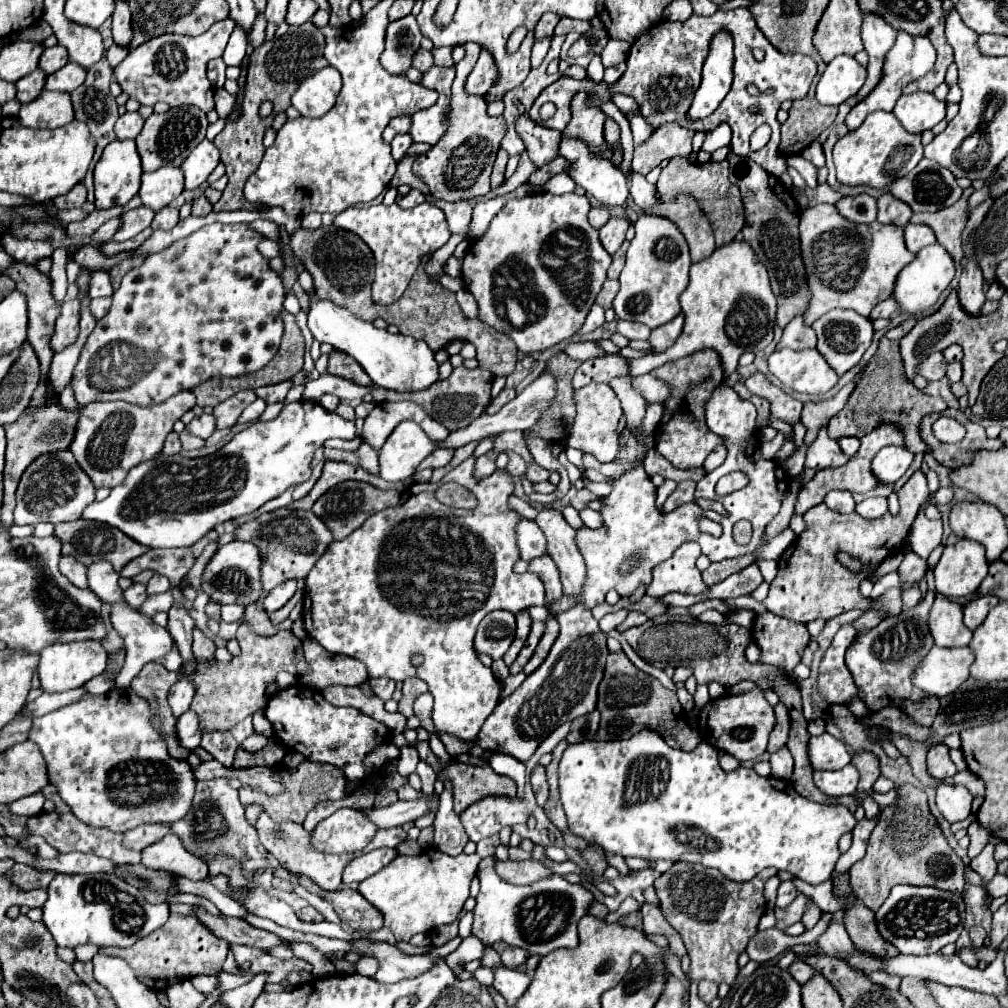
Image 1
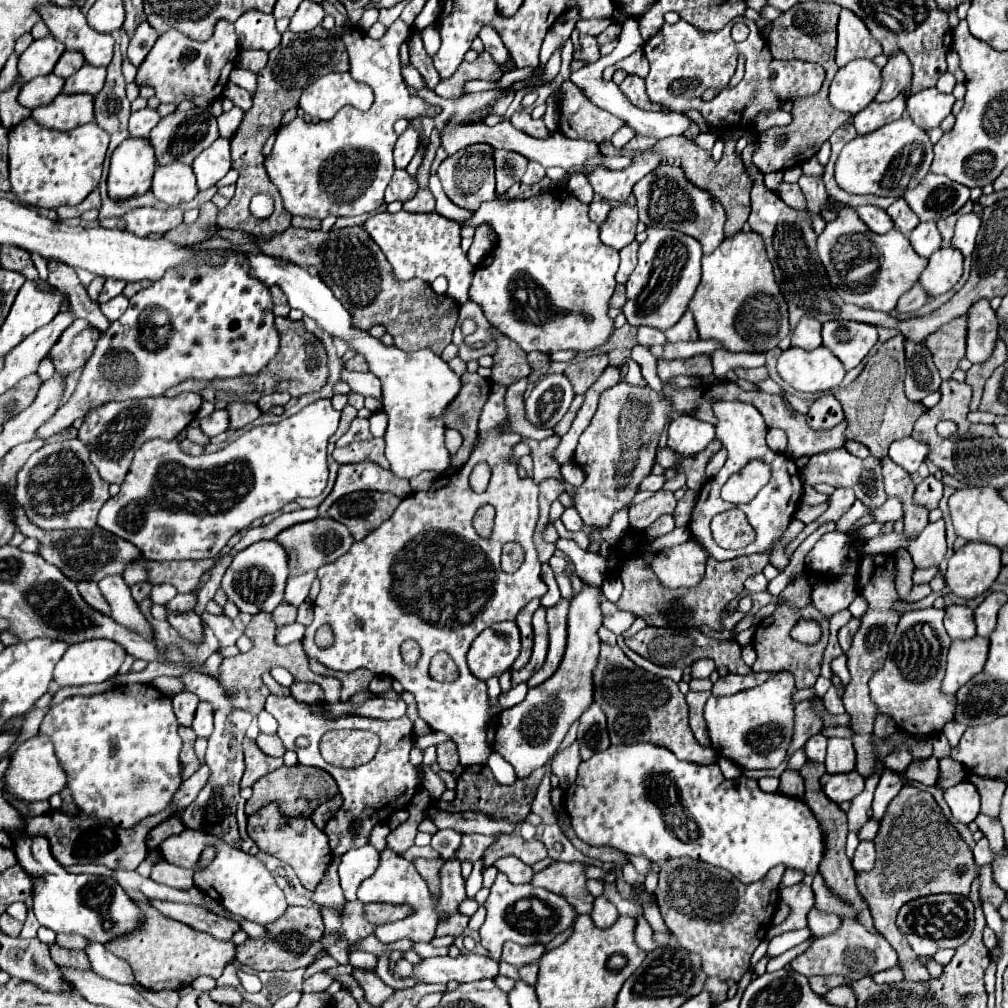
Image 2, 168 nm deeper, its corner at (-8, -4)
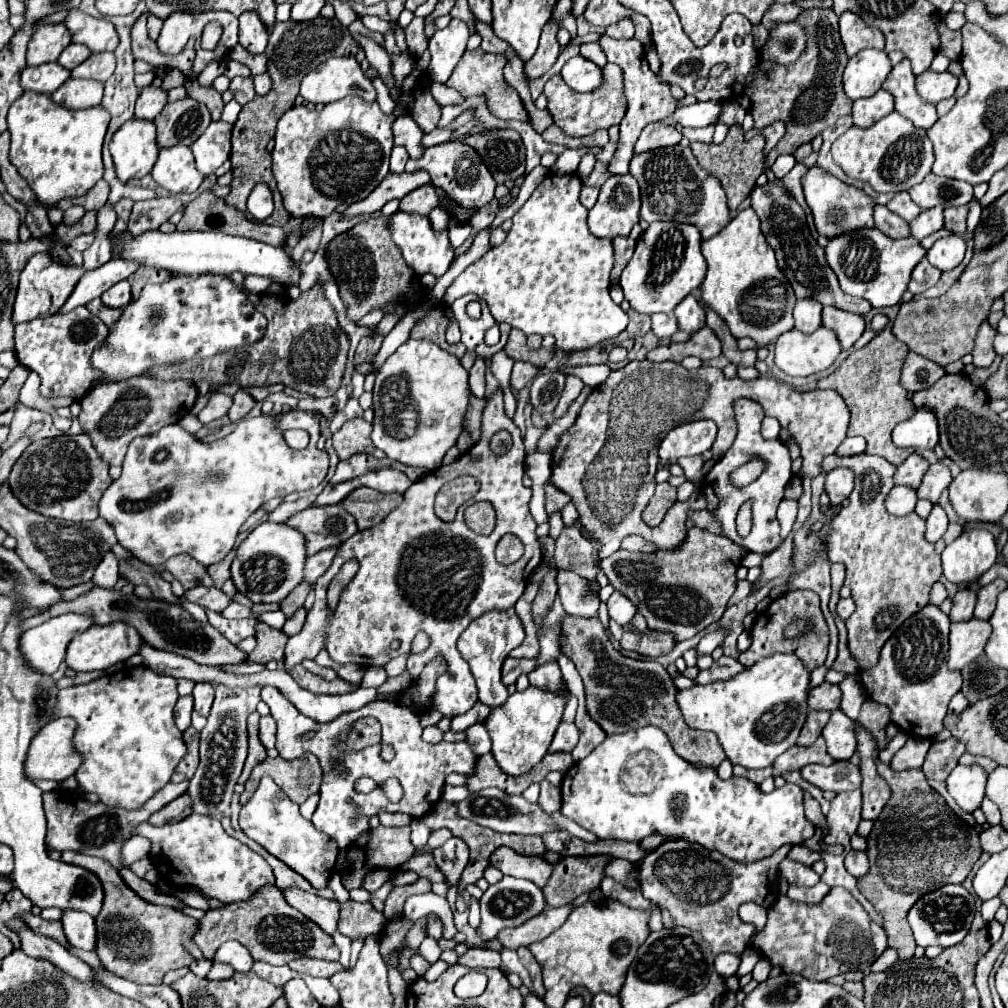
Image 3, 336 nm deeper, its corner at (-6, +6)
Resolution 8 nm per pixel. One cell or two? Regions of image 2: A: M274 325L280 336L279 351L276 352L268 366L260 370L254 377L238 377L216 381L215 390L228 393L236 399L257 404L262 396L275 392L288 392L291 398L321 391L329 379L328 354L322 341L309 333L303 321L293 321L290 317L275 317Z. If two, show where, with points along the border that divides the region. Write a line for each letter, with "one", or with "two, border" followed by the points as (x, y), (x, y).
A: one

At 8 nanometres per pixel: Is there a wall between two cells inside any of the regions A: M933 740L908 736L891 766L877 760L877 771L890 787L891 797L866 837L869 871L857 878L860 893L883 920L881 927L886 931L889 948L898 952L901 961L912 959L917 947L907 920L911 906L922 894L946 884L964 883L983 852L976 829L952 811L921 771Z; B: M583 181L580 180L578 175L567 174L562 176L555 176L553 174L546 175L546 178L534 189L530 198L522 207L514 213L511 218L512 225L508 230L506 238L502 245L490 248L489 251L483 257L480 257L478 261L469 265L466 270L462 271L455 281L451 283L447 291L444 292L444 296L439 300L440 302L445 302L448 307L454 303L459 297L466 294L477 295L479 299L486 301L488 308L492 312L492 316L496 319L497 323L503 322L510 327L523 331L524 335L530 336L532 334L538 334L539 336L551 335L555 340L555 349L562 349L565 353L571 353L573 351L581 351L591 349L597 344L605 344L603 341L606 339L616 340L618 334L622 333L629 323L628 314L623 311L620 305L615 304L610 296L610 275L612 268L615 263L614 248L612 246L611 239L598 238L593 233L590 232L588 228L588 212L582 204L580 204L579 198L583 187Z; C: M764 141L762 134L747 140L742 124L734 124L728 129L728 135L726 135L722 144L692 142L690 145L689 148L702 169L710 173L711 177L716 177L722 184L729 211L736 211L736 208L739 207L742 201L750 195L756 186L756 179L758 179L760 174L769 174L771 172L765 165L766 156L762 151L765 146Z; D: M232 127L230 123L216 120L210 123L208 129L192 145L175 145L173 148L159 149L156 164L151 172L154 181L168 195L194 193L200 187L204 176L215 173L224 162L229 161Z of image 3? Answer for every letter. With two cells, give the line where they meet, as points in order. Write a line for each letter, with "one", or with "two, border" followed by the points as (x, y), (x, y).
A: two, border (891, 766), (893, 770), (897, 771), (910, 768), (918, 768), (920, 770)
B: one
C: one
D: two, border (189, 146), (195, 166), (203, 176)

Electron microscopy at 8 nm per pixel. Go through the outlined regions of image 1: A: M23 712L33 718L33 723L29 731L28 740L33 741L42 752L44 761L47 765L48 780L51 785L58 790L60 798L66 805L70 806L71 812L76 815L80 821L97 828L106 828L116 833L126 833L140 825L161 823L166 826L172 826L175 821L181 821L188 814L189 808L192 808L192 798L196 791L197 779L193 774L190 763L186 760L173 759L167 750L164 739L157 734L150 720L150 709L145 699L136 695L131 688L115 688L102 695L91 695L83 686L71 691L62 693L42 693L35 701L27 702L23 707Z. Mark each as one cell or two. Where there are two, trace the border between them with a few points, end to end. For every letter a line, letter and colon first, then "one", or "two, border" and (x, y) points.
A: two, border (88, 694), (85, 693), (76, 702), (73, 701), (33, 718)

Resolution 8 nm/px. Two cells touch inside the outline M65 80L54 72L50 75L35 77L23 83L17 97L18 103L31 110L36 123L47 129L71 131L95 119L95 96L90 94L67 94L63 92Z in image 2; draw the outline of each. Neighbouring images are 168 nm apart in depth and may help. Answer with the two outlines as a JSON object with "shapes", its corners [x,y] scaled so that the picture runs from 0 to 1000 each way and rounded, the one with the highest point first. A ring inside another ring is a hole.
{"shapes":[[[[54,71],[50,74],[35,76],[23,82],[17,96],[18,102],[27,108],[36,108],[49,104],[60,92],[63,92],[64,79]]],[[[60,92],[49,104],[31,108],[36,122],[47,128],[70,130],[94,118],[94,95]]]]}

